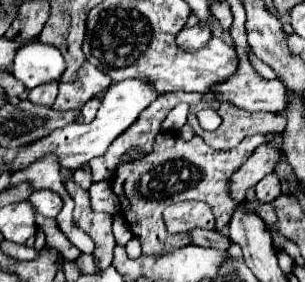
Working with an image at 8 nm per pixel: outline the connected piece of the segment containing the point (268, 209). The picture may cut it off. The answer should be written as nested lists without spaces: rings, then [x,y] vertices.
[[[266,203],[260,205],[257,209],[257,214],[267,223],[269,227],[273,227],[277,223],[277,217],[274,213],[272,203]]]

